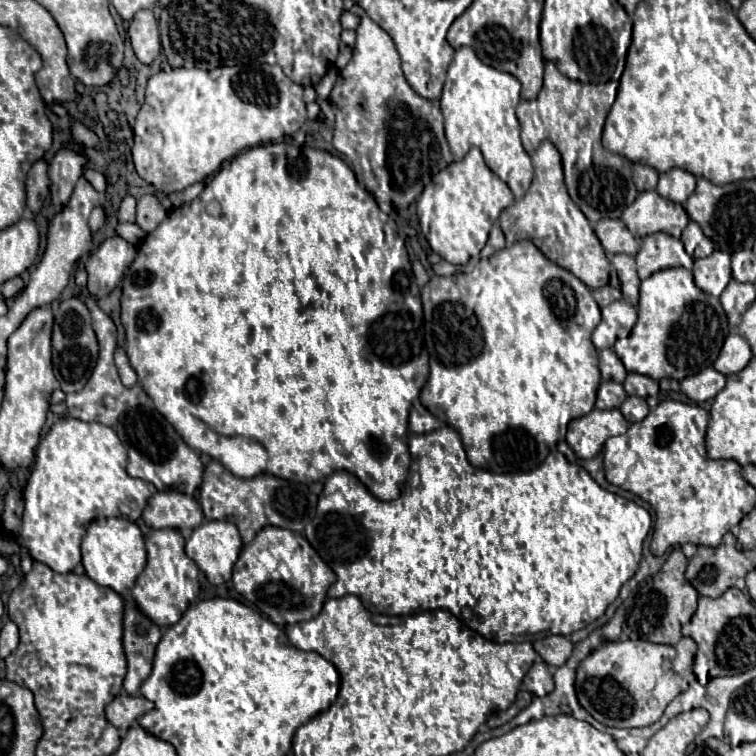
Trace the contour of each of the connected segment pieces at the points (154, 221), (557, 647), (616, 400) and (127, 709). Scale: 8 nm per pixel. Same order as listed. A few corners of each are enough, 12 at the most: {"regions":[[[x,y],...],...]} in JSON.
{"regions":[[[155,196],[137,202],[135,224],[153,232],[167,212]],[[565,636],[535,640],[533,648],[549,666],[563,666],[573,644]],[[601,382],[595,408],[619,408],[627,394],[617,382]],[[119,694],[107,720],[125,734],[133,722],[153,710],[143,696]]]}

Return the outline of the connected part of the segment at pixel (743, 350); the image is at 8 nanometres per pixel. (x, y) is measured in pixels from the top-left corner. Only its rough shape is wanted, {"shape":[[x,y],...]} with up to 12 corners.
{"shape":[[739,334],[723,344],[715,368],[725,376],[749,364],[753,352]]}

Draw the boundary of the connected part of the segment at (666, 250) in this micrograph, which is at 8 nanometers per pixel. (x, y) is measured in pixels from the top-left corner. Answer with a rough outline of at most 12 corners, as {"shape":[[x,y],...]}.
{"shape":[[649,234],[635,256],[639,278],[693,258],[679,238]]}

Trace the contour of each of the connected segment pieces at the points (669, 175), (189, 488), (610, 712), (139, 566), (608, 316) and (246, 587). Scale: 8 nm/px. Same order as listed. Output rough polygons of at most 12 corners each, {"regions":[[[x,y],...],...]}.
{"regions":[[[673,168],[659,174],[657,192],[683,204],[697,178]],[[153,408],[125,412],[115,434],[127,474],[193,494],[203,464]],[[615,640],[577,668],[603,726],[651,726],[689,688],[697,644]],[[127,518],[93,520],[83,566],[127,594],[145,568],[145,542]],[[623,300],[601,308],[593,332],[597,350],[629,336],[637,308]],[[265,526],[235,590],[281,628],[315,618],[333,570],[303,534]]]}

